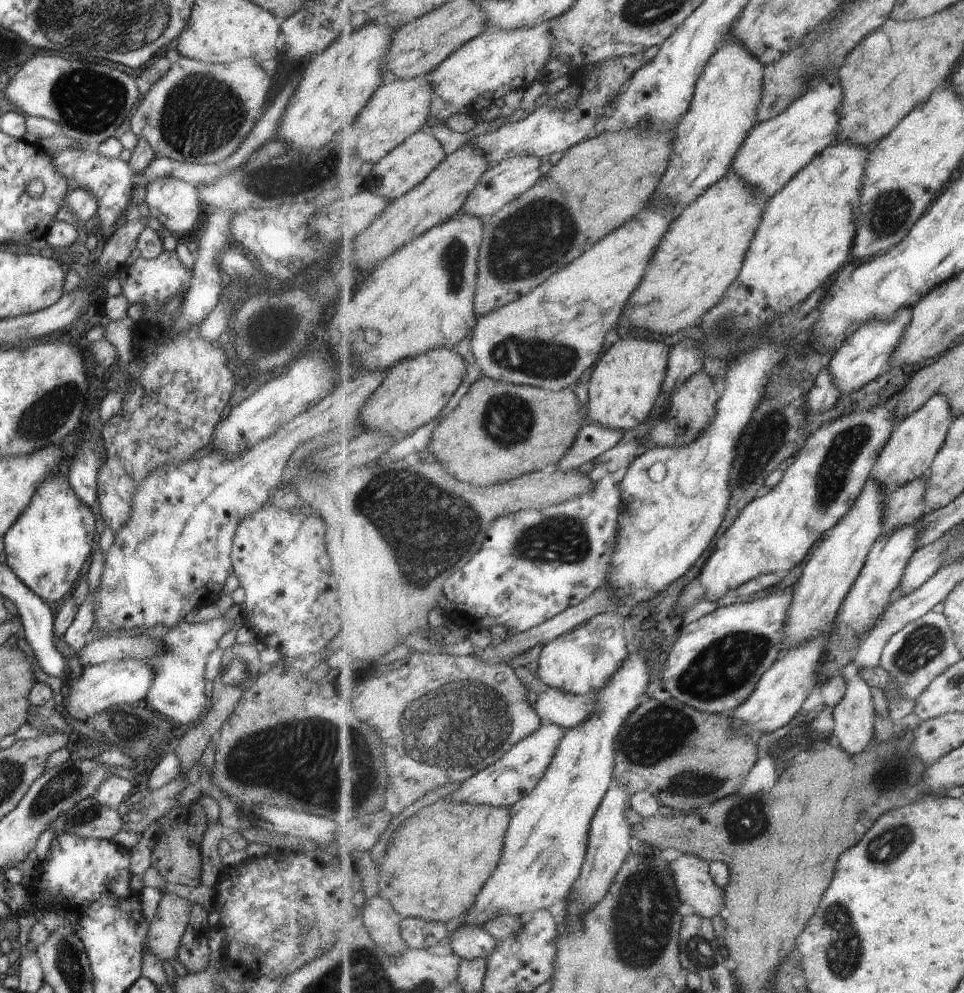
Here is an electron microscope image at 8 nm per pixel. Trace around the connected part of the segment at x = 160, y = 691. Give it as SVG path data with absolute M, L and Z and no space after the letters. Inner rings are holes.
M222 617L196 623L189 623L181 618L161 631L157 638L162 641L163 650L145 662L154 673L145 696L149 707L177 724L189 724L191 721L196 723L209 704L203 692L203 685L206 683L203 678L206 658L212 656L213 650L217 648L217 641L231 626L232 622L223 620Z

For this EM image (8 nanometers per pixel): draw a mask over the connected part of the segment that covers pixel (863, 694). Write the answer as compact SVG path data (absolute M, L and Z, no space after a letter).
M855 662L849 663L841 669L841 675L846 678L847 690L845 698L833 708L834 729L833 734L838 738L840 747L849 754L862 754L875 740L875 706L873 706L873 694L867 682L861 678L861 667Z

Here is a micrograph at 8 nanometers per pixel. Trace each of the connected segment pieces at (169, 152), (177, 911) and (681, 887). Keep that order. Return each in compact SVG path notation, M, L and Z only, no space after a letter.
M181 57L170 64L149 90L139 98L129 116L129 128L151 145L155 157L167 157L180 163L211 164L227 158L251 132L261 114L271 79L253 59L237 59L230 63L206 63Z
M175 893L162 895L157 913L148 924L146 946L162 964L166 964L173 963L176 958L175 951L186 927L191 903Z
M682 853L680 857L670 862L670 869L674 876L680 899L684 903L691 905L694 912L699 916L710 919L713 916L717 916L717 914L719 915L726 900L723 900L723 896L721 896L723 889L710 876L710 863L708 861L697 855Z

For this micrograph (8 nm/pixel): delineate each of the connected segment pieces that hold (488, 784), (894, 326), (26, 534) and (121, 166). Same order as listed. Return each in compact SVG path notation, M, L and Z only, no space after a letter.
M553 723L542 726L537 733L518 742L499 762L479 771L444 798L448 796L449 799L472 805L491 805L508 809L513 807L514 804L530 795L542 782L566 731Z
M907 307L899 311L892 321L873 319L869 323L863 323L849 336L843 346L836 350L827 368L841 395L861 391L893 364L890 358L898 344L902 342L903 333L910 327L911 319L912 308Z
M59 472L51 473L38 484L19 516L3 534L4 563L33 594L45 602L55 602L73 588L85 560L95 551L95 527L93 514L75 496L68 478Z
M59 150L48 154L52 163L56 166L57 172L66 180L73 178L76 181L76 188L88 190L92 197L96 198L97 208L95 214L99 217L101 233L112 233L116 230L114 225L126 210L131 193L134 191L132 168L118 158L104 157L99 154L89 154L85 150Z

